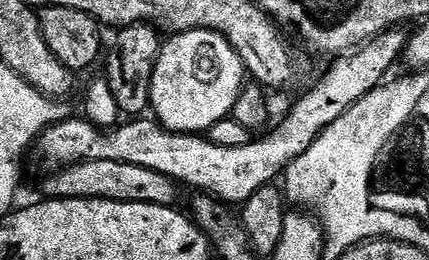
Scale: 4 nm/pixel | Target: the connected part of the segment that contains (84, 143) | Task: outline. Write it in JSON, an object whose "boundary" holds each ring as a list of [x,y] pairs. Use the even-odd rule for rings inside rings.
{"boundary":[[[398,27],[396,29],[388,29],[385,33],[380,33],[375,39],[371,39],[370,41],[366,41],[364,45],[361,46],[360,49],[354,49],[344,55],[338,56],[336,58],[337,61],[333,66],[330,67],[329,70],[326,71],[325,74],[322,75],[321,78],[318,79],[317,82],[314,83],[313,86],[310,87],[309,90],[306,91],[305,94],[302,95],[301,98],[298,99],[297,102],[293,105],[293,110],[290,111],[289,114],[286,115],[285,118],[282,119],[281,122],[278,123],[277,126],[274,124],[272,126],[273,133],[266,132],[264,135],[266,137],[261,137],[258,139],[251,139],[247,144],[243,147],[219,147],[215,143],[211,143],[204,136],[195,134],[195,133],[172,133],[170,129],[166,129],[164,125],[161,124],[160,121],[156,119],[150,119],[150,121],[141,121],[145,119],[129,119],[124,123],[118,123],[113,126],[111,129],[100,129],[97,125],[92,125],[91,122],[82,119],[80,116],[73,115],[68,119],[62,119],[52,125],[49,126],[48,129],[45,130],[44,133],[41,134],[40,137],[37,138],[35,142],[35,153],[37,149],[37,157],[41,160],[41,165],[45,169],[45,171],[56,171],[58,169],[65,168],[66,165],[78,165],[79,163],[83,163],[84,161],[94,161],[95,159],[111,159],[115,163],[135,163],[135,167],[147,167],[151,171],[159,171],[159,175],[167,175],[171,180],[180,183],[182,186],[190,185],[191,188],[197,189],[193,191],[200,191],[205,195],[212,195],[217,198],[219,201],[223,201],[228,203],[233,207],[240,207],[244,205],[247,199],[251,199],[251,195],[255,195],[255,191],[259,191],[265,185],[272,185],[274,182],[278,180],[284,174],[285,170],[289,168],[289,164],[291,164],[295,159],[299,159],[299,155],[303,155],[303,151],[307,151],[307,147],[311,147],[311,143],[315,143],[315,139],[317,136],[323,132],[327,127],[331,127],[331,123],[335,123],[335,119],[339,119],[352,105],[355,103],[359,103],[359,99],[363,99],[367,94],[371,91],[375,91],[380,87],[381,84],[390,76],[389,73],[393,69],[393,64],[396,61],[400,62],[402,58],[405,56],[405,44],[409,41],[410,34],[406,32],[404,28]]]}

